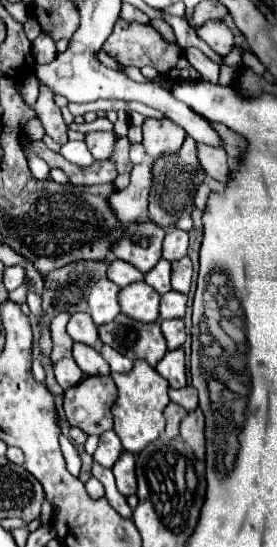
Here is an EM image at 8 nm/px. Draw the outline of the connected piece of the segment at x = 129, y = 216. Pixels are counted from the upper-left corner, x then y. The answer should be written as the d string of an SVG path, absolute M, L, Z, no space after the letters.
M143 161L133 167L131 171L131 183L123 191L115 191L109 197L111 207L115 209L117 219L125 223L133 223L141 217L147 215L147 205L149 205L149 191L151 191L151 161Z

